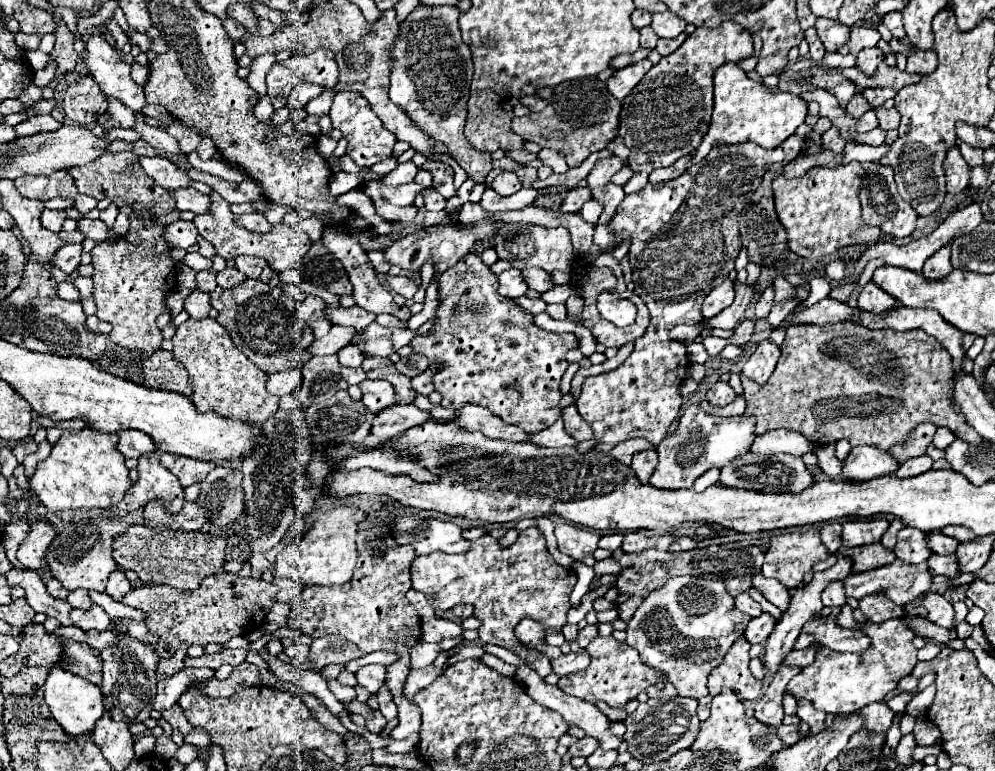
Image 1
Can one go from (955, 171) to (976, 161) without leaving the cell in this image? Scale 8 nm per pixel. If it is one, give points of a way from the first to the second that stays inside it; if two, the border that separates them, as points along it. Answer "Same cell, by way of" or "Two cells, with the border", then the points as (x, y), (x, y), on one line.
Two cells, with the border (957, 146), (960, 150), (960, 153), (962, 154), (962, 157), (964, 158), (964, 161), (966, 161), (966, 163), (968, 163), (968, 165), (971, 168)

